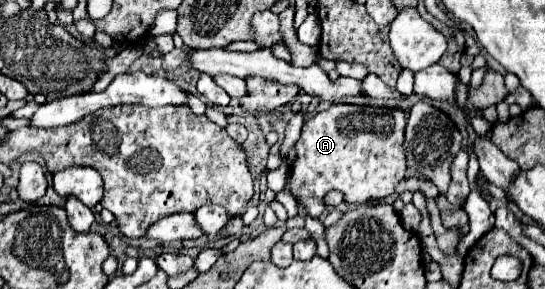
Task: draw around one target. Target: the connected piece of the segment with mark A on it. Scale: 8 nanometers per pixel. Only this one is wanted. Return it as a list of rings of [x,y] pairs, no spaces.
[[[332,104],[328,110],[318,112],[304,122],[302,134],[296,142],[296,160],[290,166],[290,192],[298,202],[302,202],[308,216],[318,218],[324,212],[324,194],[328,190],[340,190],[344,202],[364,204],[370,200],[386,198],[394,192],[396,184],[406,176],[406,156],[404,156],[404,128],[406,114],[402,110],[388,108],[364,108],[352,104]]]

